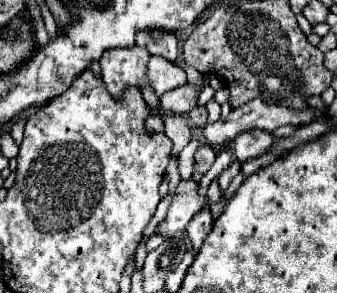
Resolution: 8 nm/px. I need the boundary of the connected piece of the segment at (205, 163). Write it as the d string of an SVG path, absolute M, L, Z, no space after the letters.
M205 144L198 147L194 158L196 161L194 165L194 172L200 175L204 175L215 162L216 154L211 146Z

